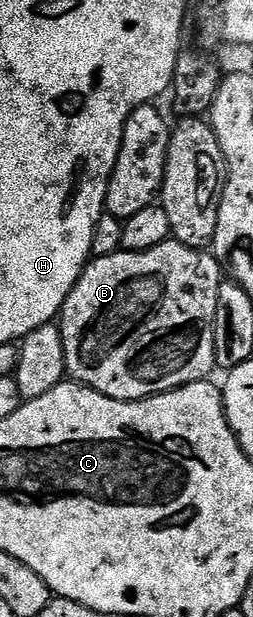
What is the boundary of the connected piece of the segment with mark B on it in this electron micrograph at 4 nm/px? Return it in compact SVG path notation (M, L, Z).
M173 240L165 242L164 244L156 244L156 248L152 248L148 252L128 252L127 250L121 249L118 253L112 256L104 256L103 258L95 258L86 263L86 267L82 270L80 280L72 288L72 292L66 298L66 303L62 306L62 313L60 315L60 329L62 332L62 344L64 346L64 360L66 361L66 373L75 382L79 382L81 386L87 386L92 388L96 392L100 392L105 398L111 398L112 400L124 400L125 402L135 402L141 398L151 398L154 394L163 394L169 390L175 390L181 386L186 386L190 382L200 382L211 377L210 373L215 373L216 367L214 364L214 341L212 340L212 324L216 320L216 296L220 292L224 281L224 271L217 258L214 257L213 253L207 252L206 250L194 250L190 246L185 246L179 242Z

